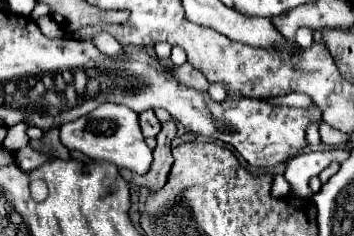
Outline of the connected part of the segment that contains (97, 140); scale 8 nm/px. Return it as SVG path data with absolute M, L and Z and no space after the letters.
M102 103L92 113L76 121L64 123L60 127L60 143L70 151L80 151L92 159L110 161L116 167L126 167L134 173L146 173L152 163L152 151L144 143L144 137L138 125L138 113L118 103Z

